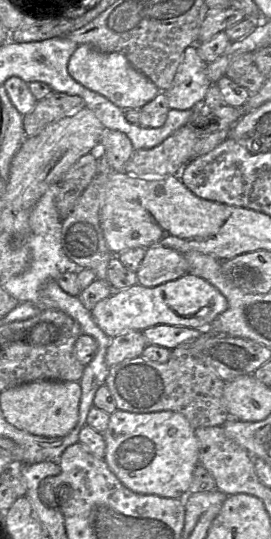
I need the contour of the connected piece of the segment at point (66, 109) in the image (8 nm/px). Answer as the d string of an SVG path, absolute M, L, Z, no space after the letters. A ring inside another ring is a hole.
M52 91L36 102L34 108L22 118L26 137L37 135L48 124L71 115L84 107L81 97Z

